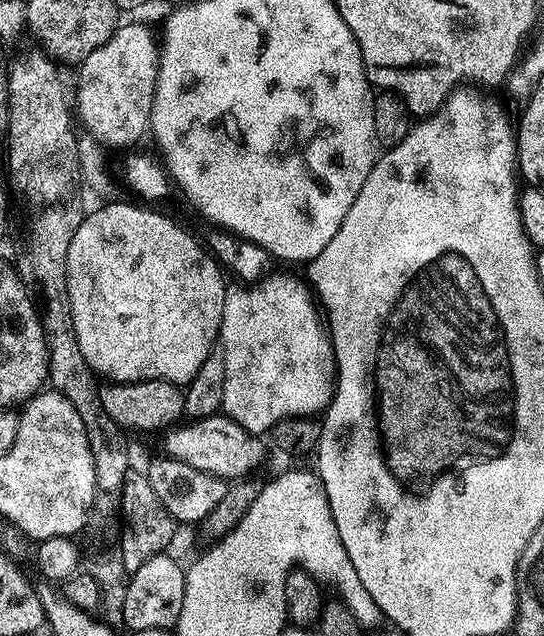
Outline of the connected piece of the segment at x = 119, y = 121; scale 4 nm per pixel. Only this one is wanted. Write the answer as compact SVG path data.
M122 23L113 37L99 46L99 50L91 50L88 58L80 61L82 84L77 92L77 100L75 96L75 108L79 113L80 123L82 120L89 127L86 128L88 135L102 145L133 144L144 132L146 135L150 131L161 59L162 49L159 47L158 37L157 40L153 37L153 32L147 25Z

